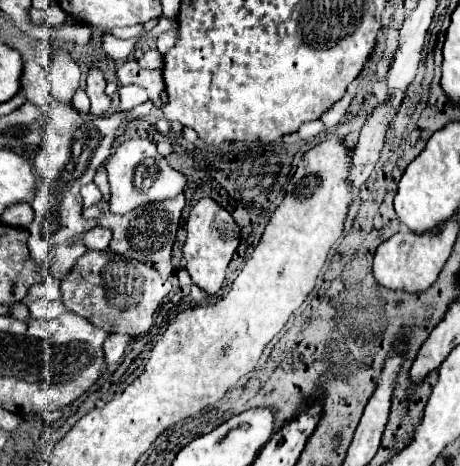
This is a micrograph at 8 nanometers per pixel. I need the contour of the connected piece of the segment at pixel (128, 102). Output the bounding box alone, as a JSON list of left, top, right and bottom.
[118,85,148,111]

